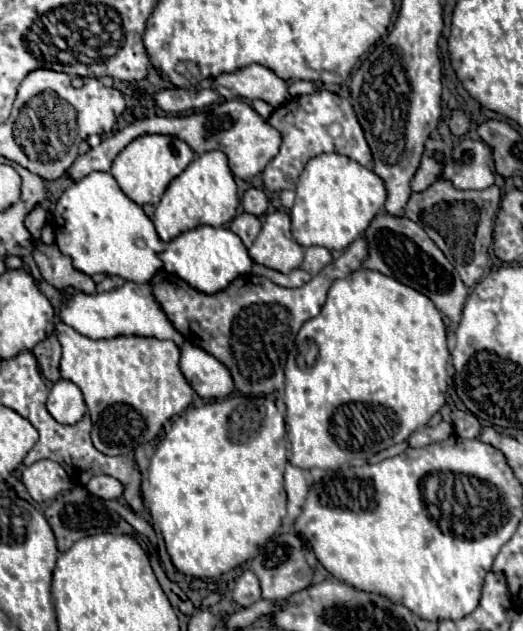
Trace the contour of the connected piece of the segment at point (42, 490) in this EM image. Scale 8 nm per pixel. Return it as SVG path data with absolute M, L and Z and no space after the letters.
M42 459L26 467L22 473L22 483L26 485L30 497L38 503L52 501L58 493L64 493L72 487L70 477L62 465L50 459Z

